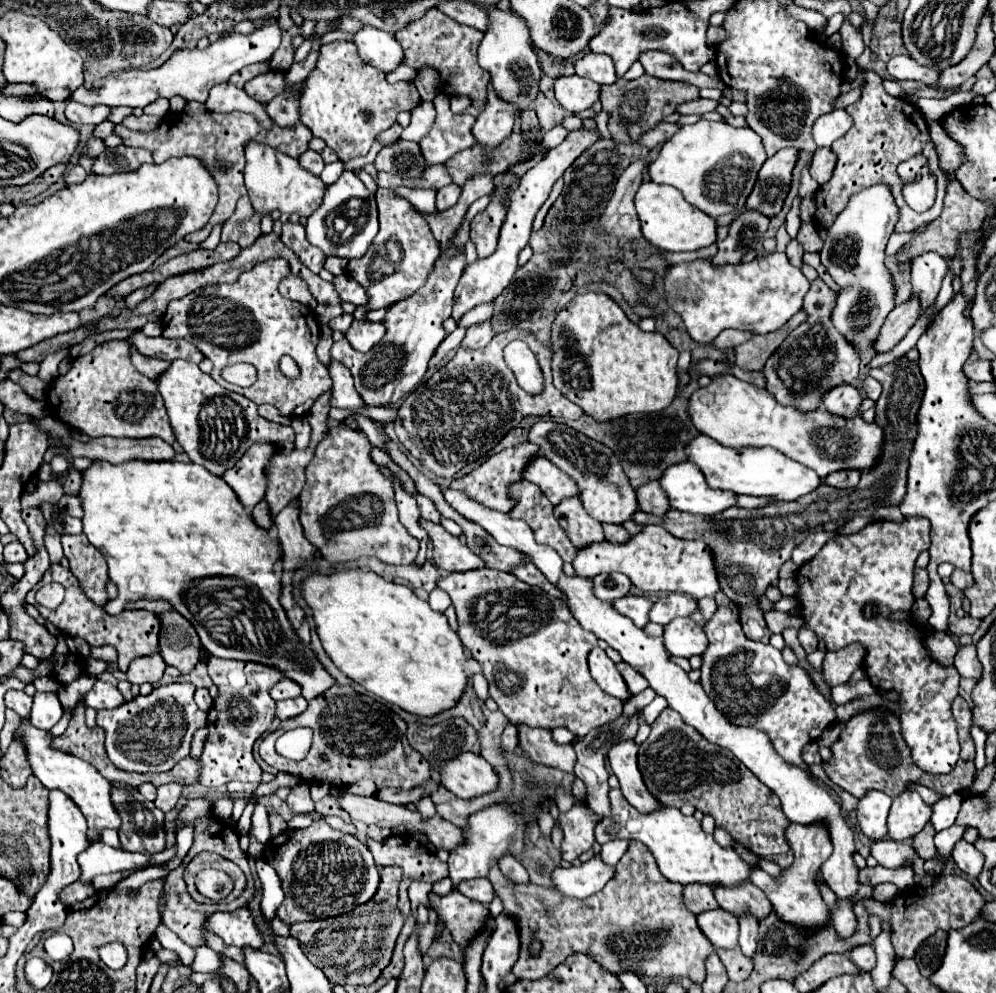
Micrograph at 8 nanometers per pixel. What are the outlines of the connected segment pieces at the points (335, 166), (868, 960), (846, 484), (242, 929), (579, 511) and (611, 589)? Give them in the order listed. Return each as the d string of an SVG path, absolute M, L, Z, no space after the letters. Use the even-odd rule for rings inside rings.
M337 160L337 162L333 162L333 164L327 164L325 166L325 172L323 172L323 182L325 184L333 184L339 176L341 176L341 172L345 170L345 164L341 162L341 160Z
M871 944L857 946L857 948L849 950L847 956L849 956L849 960L853 960L853 964L857 964L865 972L869 972L875 966L875 950Z
M841 470L841 472L831 472L825 478L825 484L835 486L835 488L855 488L859 482L859 474L857 470Z
M239 908L233 912L213 912L209 920L205 920L205 928L221 936L225 944L231 946L261 948L263 944L263 938L247 908Z
M569 498L569 500L561 500L561 504L555 506L555 518L559 520L561 528L567 532L569 540L577 546L583 548L591 542L601 542L603 540L603 530L601 530L601 522L597 522L595 518L591 518L579 498Z
M611 572L611 574L599 574L593 578L593 592L599 600L617 600L625 596L631 588L631 580L625 574Z

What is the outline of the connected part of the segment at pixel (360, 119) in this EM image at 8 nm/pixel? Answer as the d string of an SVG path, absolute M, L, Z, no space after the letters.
M329 42L321 46L317 66L309 72L299 102L301 122L313 136L323 138L343 162L349 162L365 156L375 136L393 126L399 112L413 110L421 96L417 88L409 88L409 82L389 84L383 72L377 72L377 68L359 58L353 42Z

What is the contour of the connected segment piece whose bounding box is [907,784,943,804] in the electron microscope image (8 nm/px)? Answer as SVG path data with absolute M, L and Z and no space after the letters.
M907 784L907 788L909 788L909 790L917 790L917 792L921 794L921 798L925 800L925 804L933 804L933 802L937 802L937 800L943 798L943 796L937 796L931 788L921 786L921 784Z

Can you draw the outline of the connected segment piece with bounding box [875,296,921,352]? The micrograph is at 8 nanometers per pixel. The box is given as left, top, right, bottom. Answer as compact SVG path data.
M909 296L903 304L893 308L875 342L877 352L887 352L893 346L897 346L905 338L907 330L919 320L919 312L921 304L917 304L917 296Z

